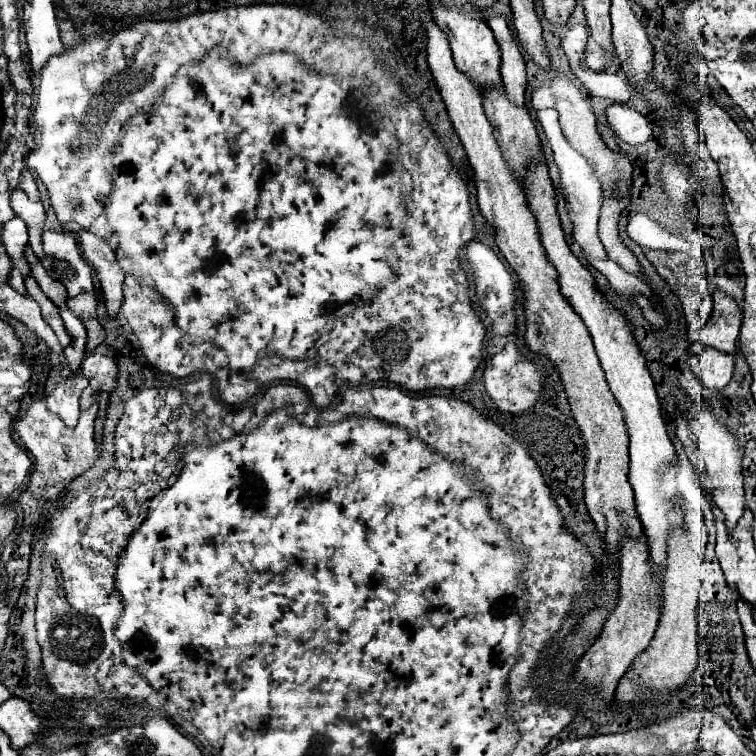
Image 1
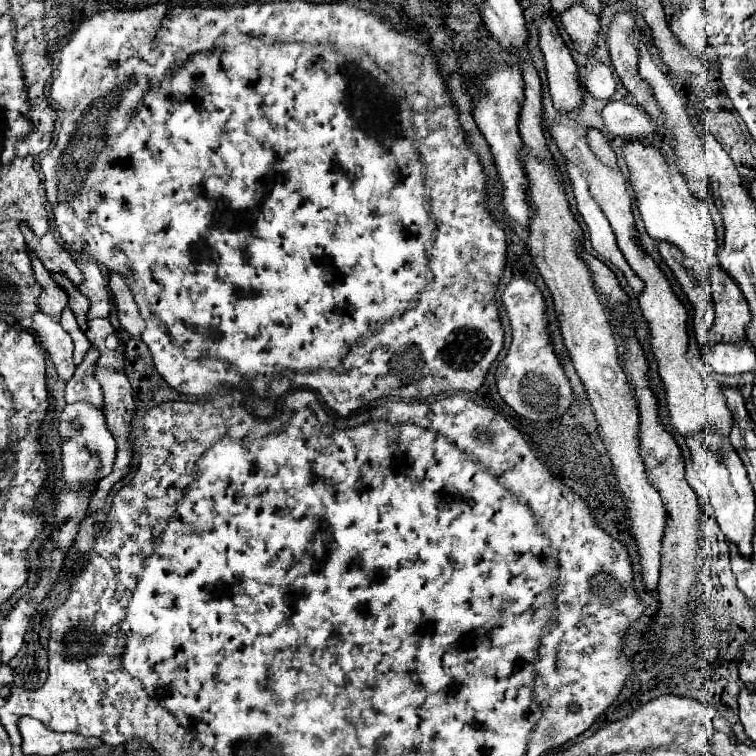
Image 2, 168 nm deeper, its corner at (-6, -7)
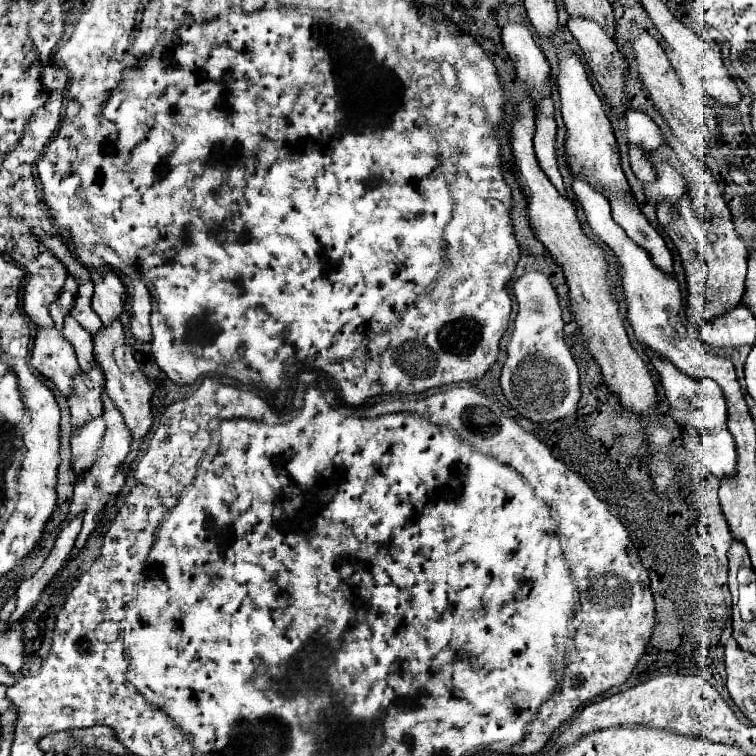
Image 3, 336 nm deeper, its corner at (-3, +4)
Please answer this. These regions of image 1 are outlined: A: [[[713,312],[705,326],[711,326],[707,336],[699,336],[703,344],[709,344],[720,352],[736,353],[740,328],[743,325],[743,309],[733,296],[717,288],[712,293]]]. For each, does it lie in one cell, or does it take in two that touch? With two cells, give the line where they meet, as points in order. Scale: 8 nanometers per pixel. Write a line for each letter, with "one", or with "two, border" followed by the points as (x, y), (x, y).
A: one

